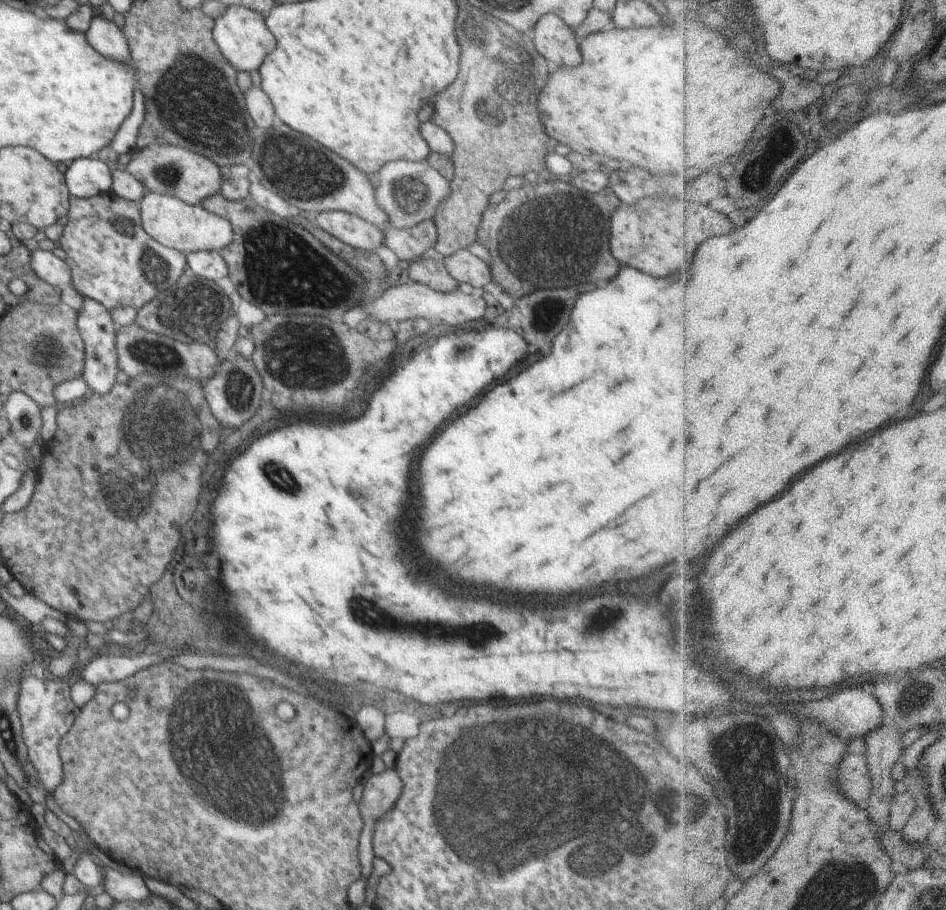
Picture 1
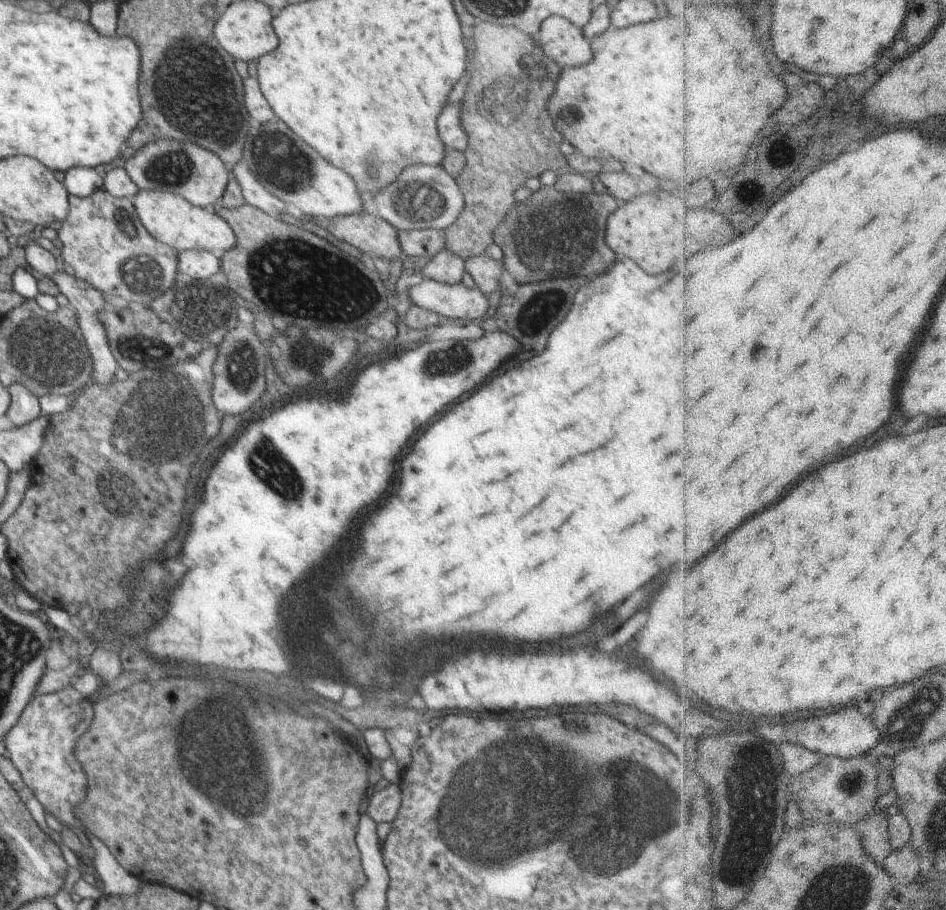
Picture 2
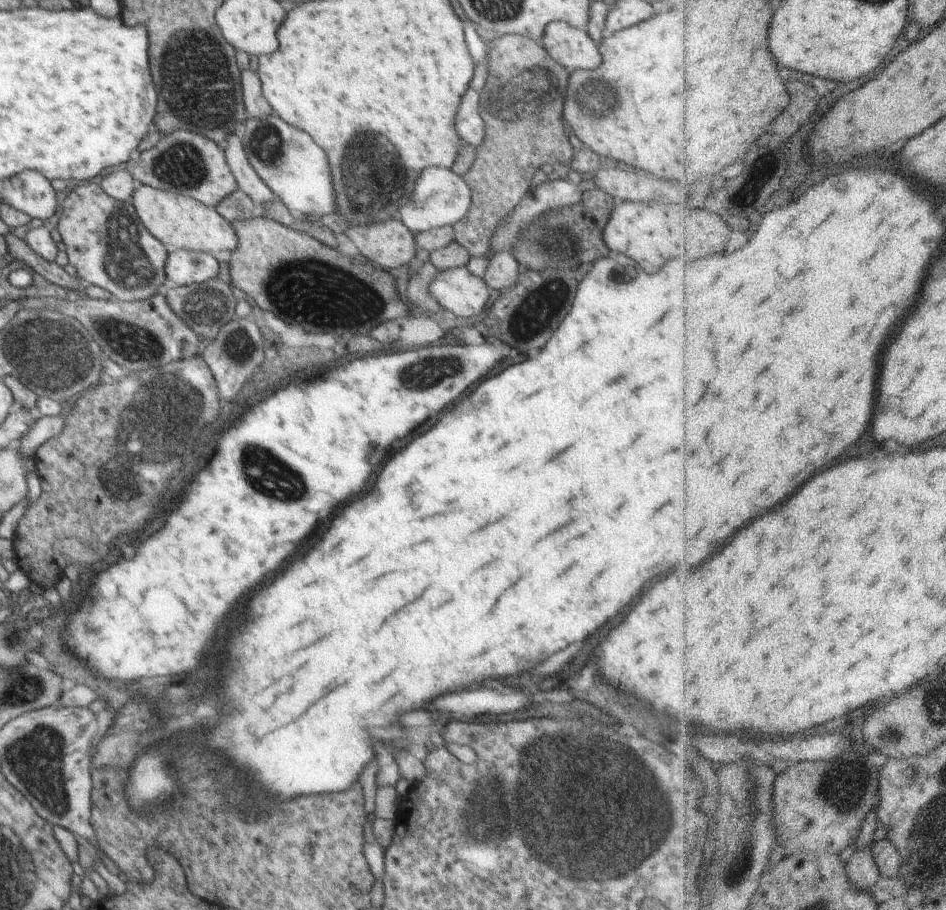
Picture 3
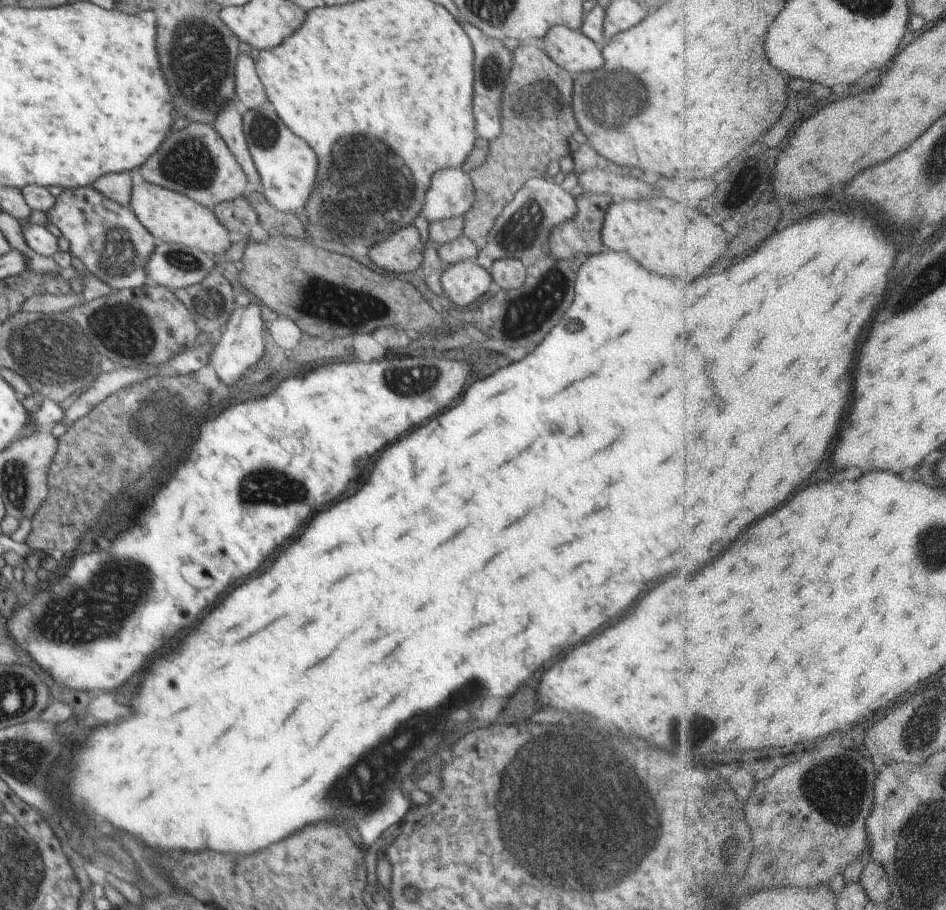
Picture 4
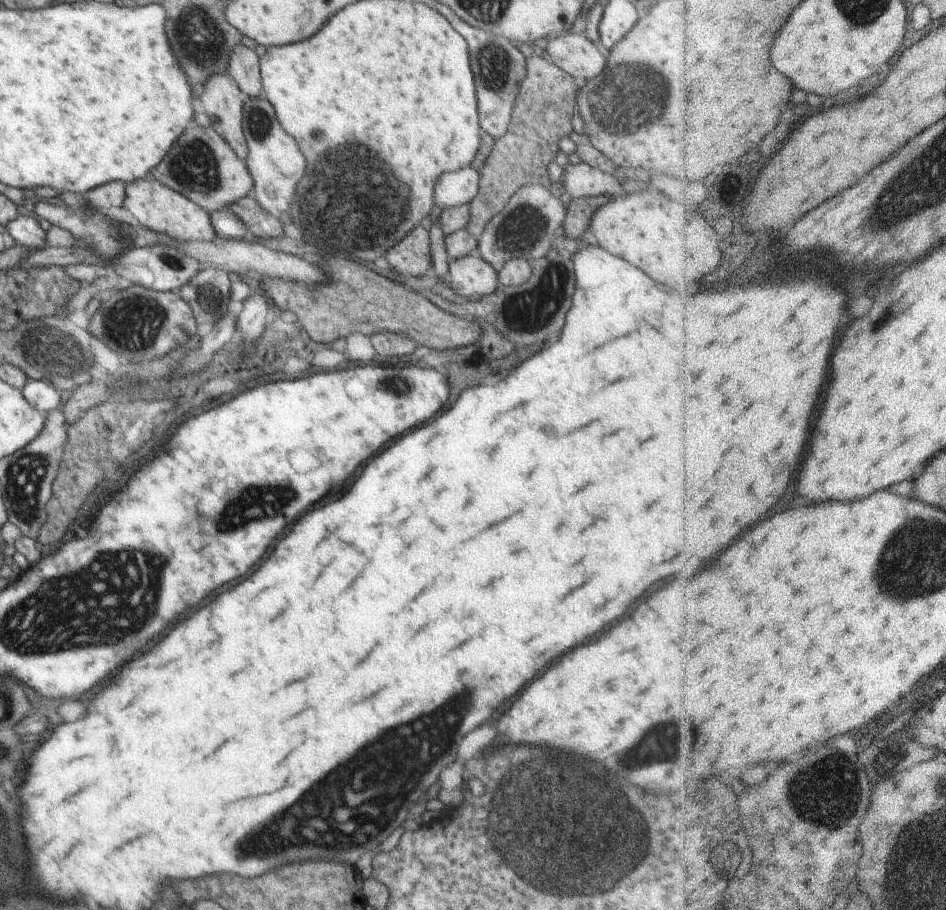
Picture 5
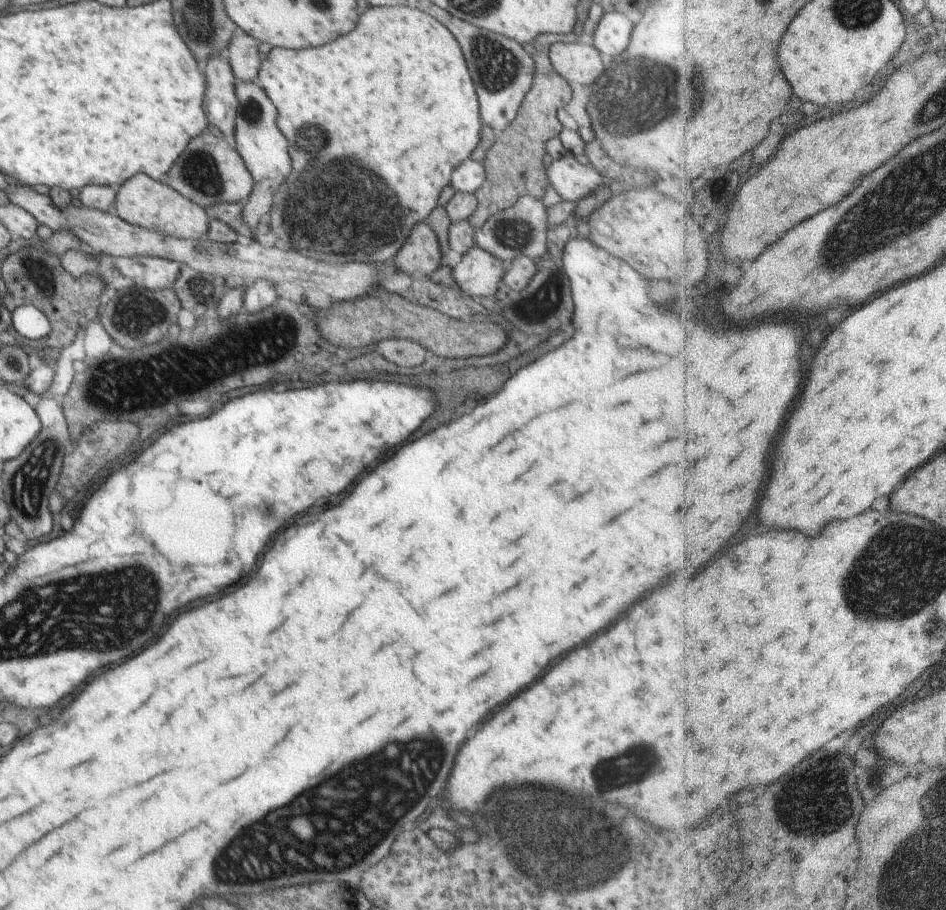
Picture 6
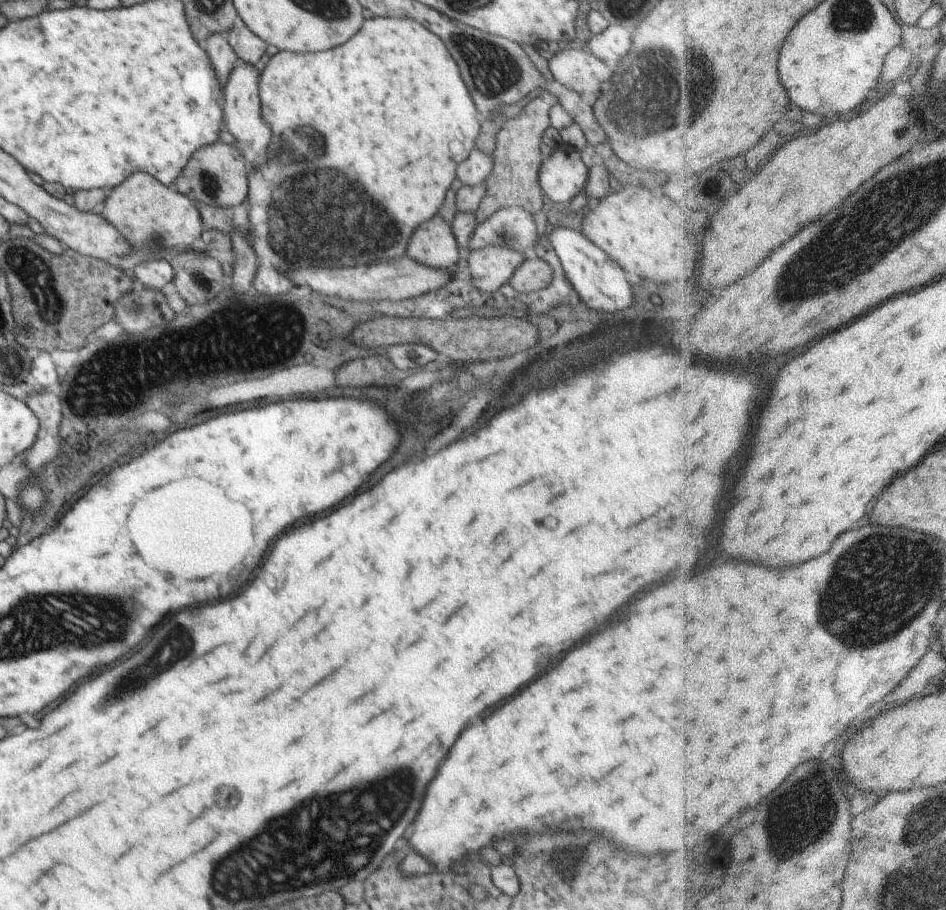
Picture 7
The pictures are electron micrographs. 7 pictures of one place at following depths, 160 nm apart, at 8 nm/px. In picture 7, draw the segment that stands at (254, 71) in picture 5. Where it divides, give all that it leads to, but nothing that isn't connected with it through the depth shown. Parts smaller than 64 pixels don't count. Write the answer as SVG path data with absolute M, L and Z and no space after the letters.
M240 18L228 30L226 36L239 62L255 65L268 47L267 42L256 36Z

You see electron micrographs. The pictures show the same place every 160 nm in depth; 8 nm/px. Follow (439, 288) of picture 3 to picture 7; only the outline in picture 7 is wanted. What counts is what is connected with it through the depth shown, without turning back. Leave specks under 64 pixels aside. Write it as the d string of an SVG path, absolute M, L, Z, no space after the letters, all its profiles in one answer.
M488 245L470 253L469 269L474 288L492 292L509 282L513 272L526 260L528 254L514 247Z

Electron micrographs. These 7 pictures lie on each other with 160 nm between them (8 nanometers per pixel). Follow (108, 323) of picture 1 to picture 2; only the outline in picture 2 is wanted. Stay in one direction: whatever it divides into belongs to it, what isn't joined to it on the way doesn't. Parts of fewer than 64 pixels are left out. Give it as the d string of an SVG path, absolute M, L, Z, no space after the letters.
M58 270L50 277L56 283L59 292L62 292L68 298L70 308L76 312L79 330L83 334L87 349L90 350L91 354L92 381L111 385L115 381L114 373L119 366L110 350L104 325L99 321L99 312L107 307L104 295L99 290L96 290L89 282L68 274L64 270Z

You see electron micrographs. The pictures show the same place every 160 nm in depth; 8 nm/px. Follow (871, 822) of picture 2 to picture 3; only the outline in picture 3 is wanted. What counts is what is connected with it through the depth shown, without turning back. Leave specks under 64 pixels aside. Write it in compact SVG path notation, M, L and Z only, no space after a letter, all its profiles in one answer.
M873 842L870 847L856 852L847 866L852 884L856 886L855 889L864 893L870 893L870 890L878 884L881 876L873 855L873 848L876 844L876 842Z

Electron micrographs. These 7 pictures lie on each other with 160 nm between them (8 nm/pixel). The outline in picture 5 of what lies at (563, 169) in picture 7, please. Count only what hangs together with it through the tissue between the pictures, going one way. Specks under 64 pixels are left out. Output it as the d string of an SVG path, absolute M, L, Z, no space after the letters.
M582 161L581 163L568 163L563 170L562 181L568 192L574 199L586 199L610 195L613 197L624 194L621 182L614 175L590 166Z

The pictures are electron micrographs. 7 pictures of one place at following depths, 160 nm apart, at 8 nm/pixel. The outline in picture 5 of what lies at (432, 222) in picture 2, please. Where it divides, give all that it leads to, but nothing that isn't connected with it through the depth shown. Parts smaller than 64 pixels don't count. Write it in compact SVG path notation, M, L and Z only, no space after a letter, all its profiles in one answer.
M461 168L458 172L442 174L434 187L435 204L445 208L460 206L477 195L480 173L474 168Z

